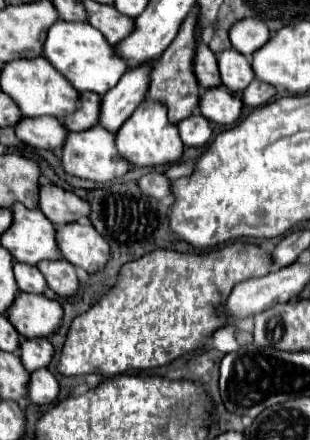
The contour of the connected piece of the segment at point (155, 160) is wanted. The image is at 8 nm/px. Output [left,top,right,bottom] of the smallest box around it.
[116,103,184,167]

